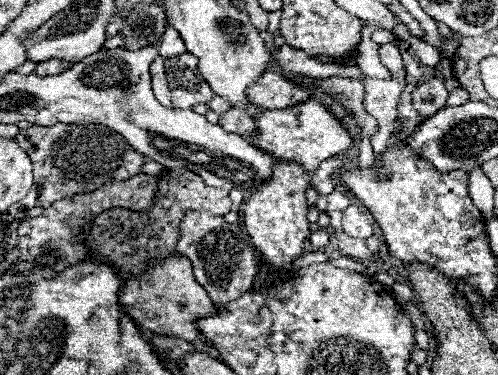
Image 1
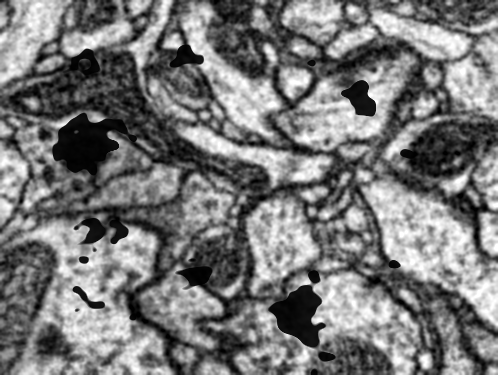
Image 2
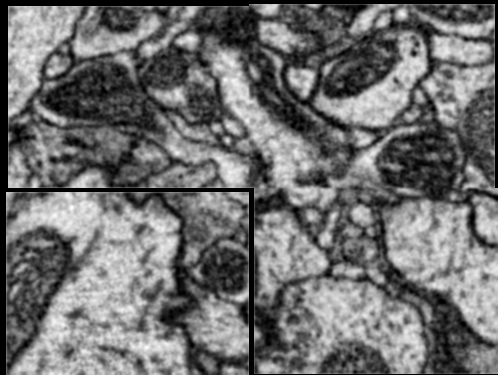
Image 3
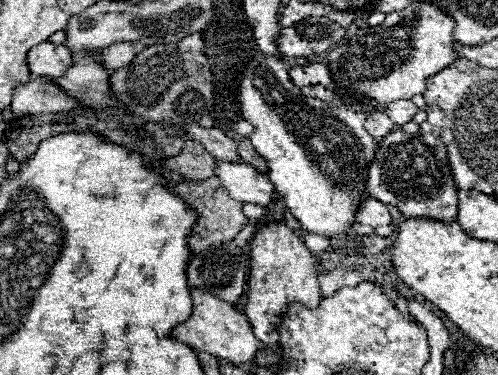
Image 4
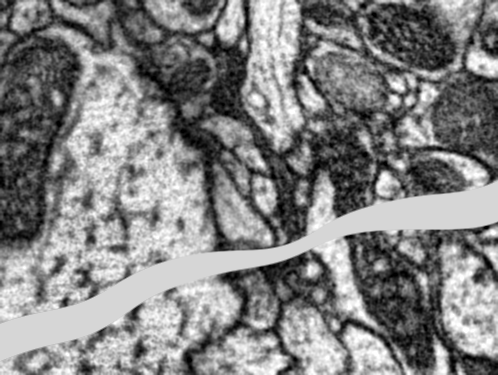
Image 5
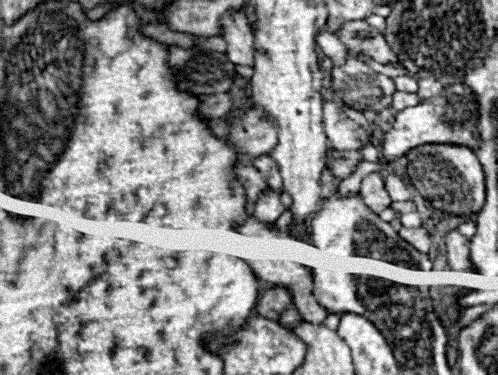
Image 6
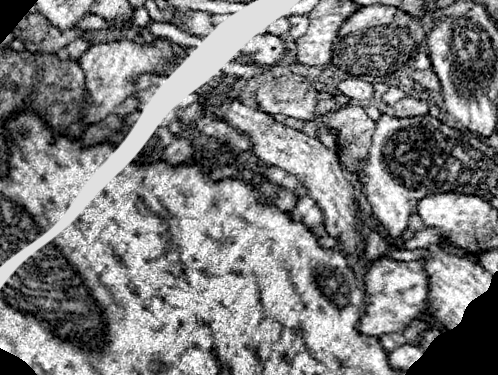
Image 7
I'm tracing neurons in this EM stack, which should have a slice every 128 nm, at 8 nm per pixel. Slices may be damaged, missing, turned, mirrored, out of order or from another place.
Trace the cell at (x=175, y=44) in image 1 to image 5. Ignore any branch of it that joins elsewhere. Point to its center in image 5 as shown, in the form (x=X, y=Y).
(x=208, y=39)

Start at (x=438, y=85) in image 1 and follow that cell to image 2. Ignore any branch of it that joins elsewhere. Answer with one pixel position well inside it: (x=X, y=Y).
(x=425, y=103)

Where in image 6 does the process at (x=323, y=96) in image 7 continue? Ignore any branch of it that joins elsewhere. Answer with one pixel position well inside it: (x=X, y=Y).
(x=338, y=164)

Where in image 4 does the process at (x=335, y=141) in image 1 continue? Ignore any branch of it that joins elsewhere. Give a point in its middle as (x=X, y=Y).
(x=388, y=63)

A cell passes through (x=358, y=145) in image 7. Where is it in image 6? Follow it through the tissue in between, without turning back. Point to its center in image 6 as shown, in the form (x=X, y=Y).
(x=376, y=197)

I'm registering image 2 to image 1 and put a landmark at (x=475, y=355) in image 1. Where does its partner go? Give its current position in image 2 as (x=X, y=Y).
(x=475, y=355)

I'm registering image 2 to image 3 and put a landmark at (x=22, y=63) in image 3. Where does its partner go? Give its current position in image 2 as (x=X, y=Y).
(x=16, y=59)

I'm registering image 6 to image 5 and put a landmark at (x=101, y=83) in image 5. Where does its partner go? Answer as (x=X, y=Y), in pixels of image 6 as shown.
(x=102, y=91)

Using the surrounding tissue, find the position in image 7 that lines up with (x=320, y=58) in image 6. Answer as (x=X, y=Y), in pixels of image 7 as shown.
(x=181, y=44)

